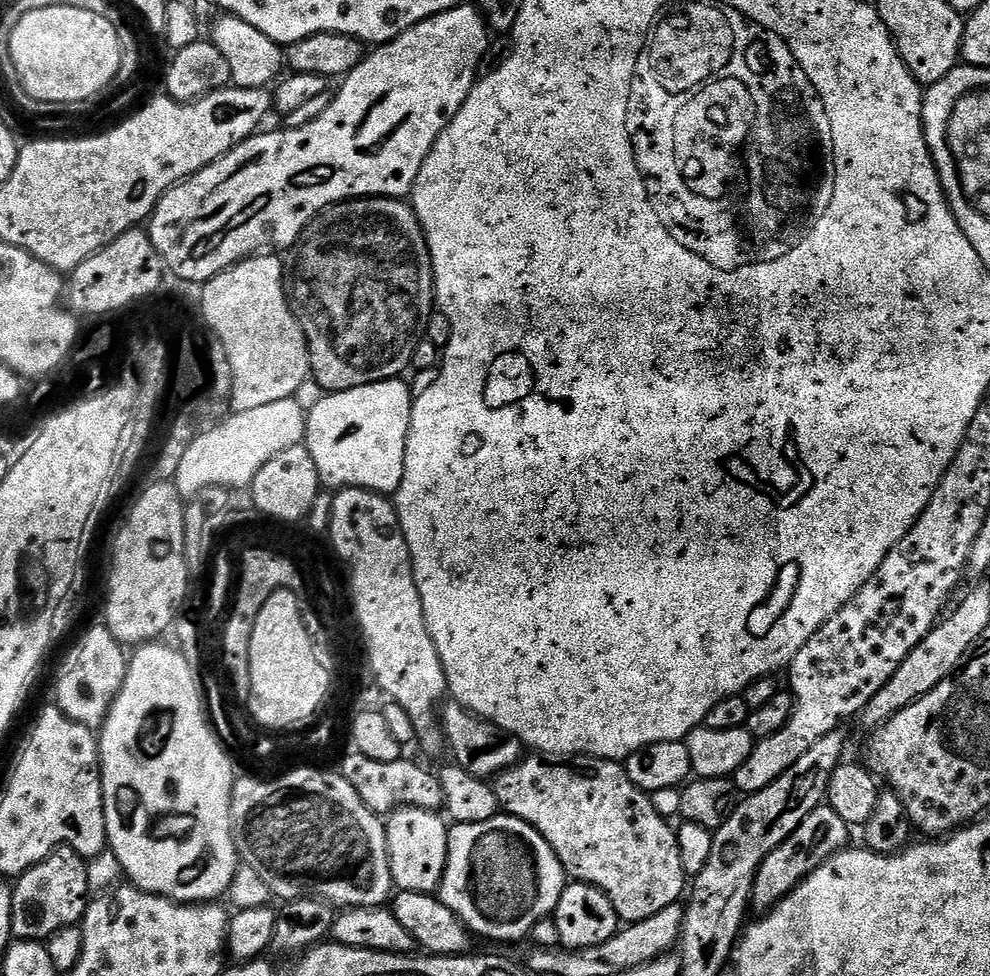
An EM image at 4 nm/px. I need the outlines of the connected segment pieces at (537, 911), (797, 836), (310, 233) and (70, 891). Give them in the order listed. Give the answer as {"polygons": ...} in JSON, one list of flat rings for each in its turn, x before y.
{"polygons":[[[498,814,494,818,490,818,486,822,474,822,473,824,453,823,448,830,448,861,446,862,446,870,444,877,438,889,438,898,450,910,454,910,454,914,463,923,468,931,477,936,485,936,488,940,520,940,529,935,535,924,539,920,547,920,555,913,560,896,566,887,566,873,562,862,554,854,552,847,546,842,546,838,542,838,542,834,538,834,538,830,534,826,530,826,526,822,522,822,516,816,507,814]],[[821,806,806,814,802,826,798,826,798,830,794,830,794,834,790,834,790,838,786,838,782,846,770,850,770,854,766,854,766,858,760,863,752,882,751,907,760,908,759,910,775,908,785,896,789,896,799,886,805,876,810,875,837,852,843,852,849,847,848,832,849,824,838,818,832,808]],[[362,196,358,200,343,200,340,204,331,204,325,212,318,213,315,218,313,218,309,224,306,226,306,230,302,230,302,234,292,243,291,248,287,249,286,255,283,257,282,263,284,265,284,293,288,299,288,305,290,310,294,314,294,318,298,322,298,326,302,328,302,334,306,338,308,343,308,353,310,354,310,366,312,371,310,373,311,379,316,380,316,384,325,393,329,392,341,392,342,390,350,390,354,386,366,386,367,384,373,384,379,380,395,380,401,374,400,372,409,371,412,362,412,351,416,345,418,339,418,333,416,331,421,331,422,321,429,315,430,309,434,304,434,277,432,275,432,259,430,258,430,250,428,249,428,243,424,237,424,231,420,225,419,218,416,217,416,212,412,209,411,203,405,202,400,198,393,198,391,196]],[[56,848,42,862,26,870,15,881,14,894,14,930,16,940,39,940,47,942,58,930,66,926,77,926,83,921,84,911,90,903,88,890,88,860,77,854,73,848]]]}

